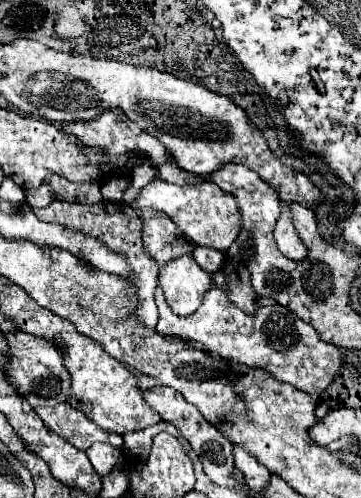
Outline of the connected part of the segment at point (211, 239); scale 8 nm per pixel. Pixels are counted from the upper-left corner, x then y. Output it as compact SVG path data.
M151 181L141 189L141 195L133 203L133 207L155 207L159 211L165 211L179 225L179 229L197 245L217 251L227 251L229 245L237 239L237 231L241 231L237 201L231 195L225 195L219 187L213 187L213 183L209 181L205 181L201 187L179 187L171 183Z

